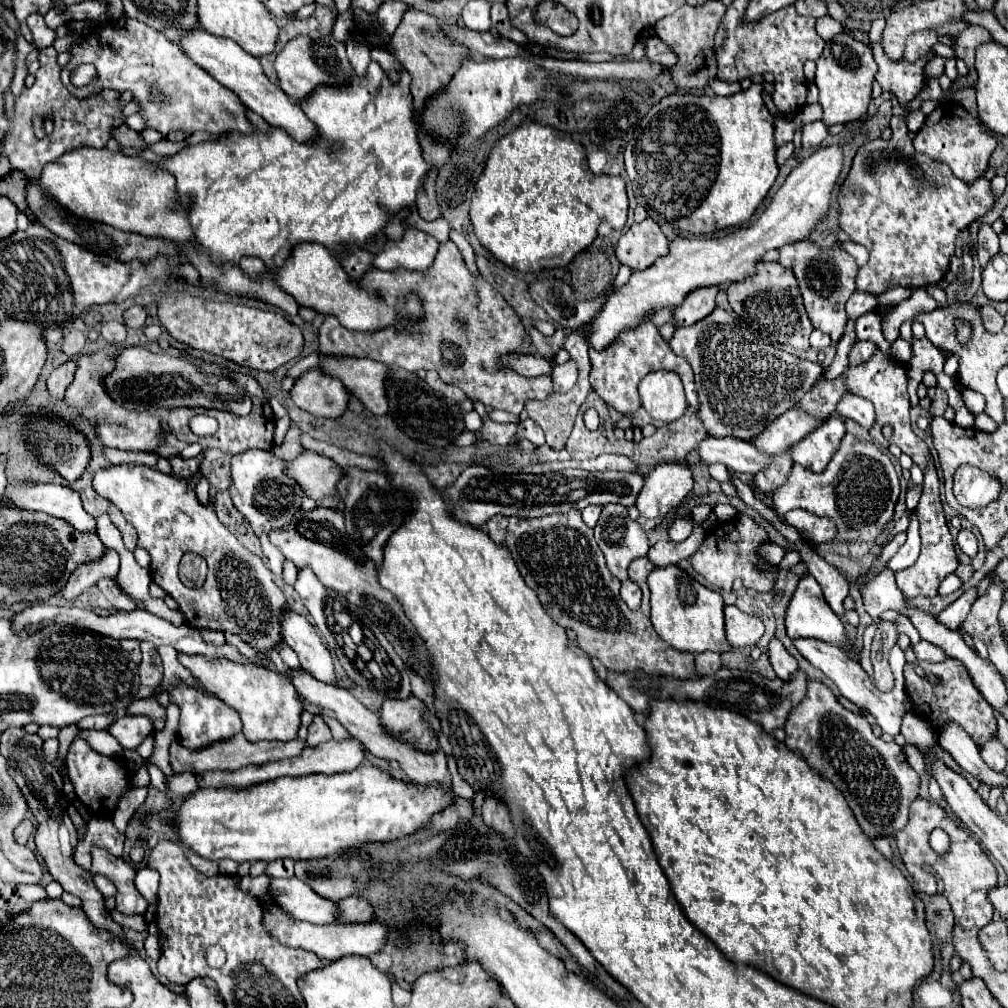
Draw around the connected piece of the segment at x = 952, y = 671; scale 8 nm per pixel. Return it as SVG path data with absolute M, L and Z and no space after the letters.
M948 658L941 663L936 664L928 664L928 662L918 662L916 660L916 664L918 666L922 666L924 668L924 672L926 674L936 674L936 676L940 676L942 678L942 684L940 686L934 686L934 684L930 684L928 682L928 678L920 678L918 674L914 674L914 664L906 664L904 666L904 676L906 676L906 690L908 692L917 692L917 694L909 694L908 697L911 704L918 704L920 708L922 708L922 712L930 712L929 716L920 713L920 711L916 711L915 707L913 709L918 715L922 716L934 730L937 731L936 728L940 731L943 728L943 724L951 721L951 719L960 724L968 734L970 734L970 738L980 746L980 744L984 744L986 740L990 740L990 738L994 738L996 736L996 720L994 720L994 714L992 714L992 708L990 708L990 704L986 704L986 700L982 700L982 696L978 696L978 690L974 688L974 684L972 684L972 680L970 680L970 674L966 672L966 668L962 668L962 664L958 664L958 660L953 658Z

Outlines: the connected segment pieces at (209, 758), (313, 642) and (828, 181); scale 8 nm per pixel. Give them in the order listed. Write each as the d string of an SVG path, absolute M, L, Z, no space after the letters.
M242 734L230 738L230 740L220 740L214 742L210 746L198 748L198 750L188 750L182 744L174 742L170 746L170 766L176 774L182 772L192 772L192 774L202 774L206 770L238 770L242 766L248 764L264 764L264 762L272 762L272 760L282 760L282 758L292 758L298 756L304 750L304 742L302 740L290 740L290 742L248 742Z
M282 610L280 632L284 642L298 654L300 666L318 680L334 684L334 664L314 626L294 610Z
M838 146L820 148L788 174L786 182L774 194L768 208L748 228L736 230L722 238L676 238L670 242L668 256L656 260L642 272L632 272L628 284L608 296L602 312L590 322L586 332L588 342L594 348L606 348L614 338L618 338L622 330L640 324L654 308L674 308L684 300L688 292L696 288L740 282L754 272L754 266L760 262L764 252L804 240L810 230L824 218L830 206L830 190L840 170L842 150Z

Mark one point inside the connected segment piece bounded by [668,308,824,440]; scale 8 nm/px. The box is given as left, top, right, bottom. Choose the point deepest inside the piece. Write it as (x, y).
(743, 383)

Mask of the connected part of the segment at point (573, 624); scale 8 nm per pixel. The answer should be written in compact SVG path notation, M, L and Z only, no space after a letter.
M570 510L566 514L550 514L532 520L498 514L488 522L488 532L494 542L504 542L510 548L522 578L538 594L552 620L564 628L572 628L578 636L578 644L610 672L642 670L648 672L650 678L702 678L694 670L694 656L662 642L652 628L646 576L654 570L654 564L646 556L634 560L628 568L630 580L636 582L644 594L642 606L632 612L620 598L620 580L606 568L604 554L600 552L592 530L582 522L580 512Z

